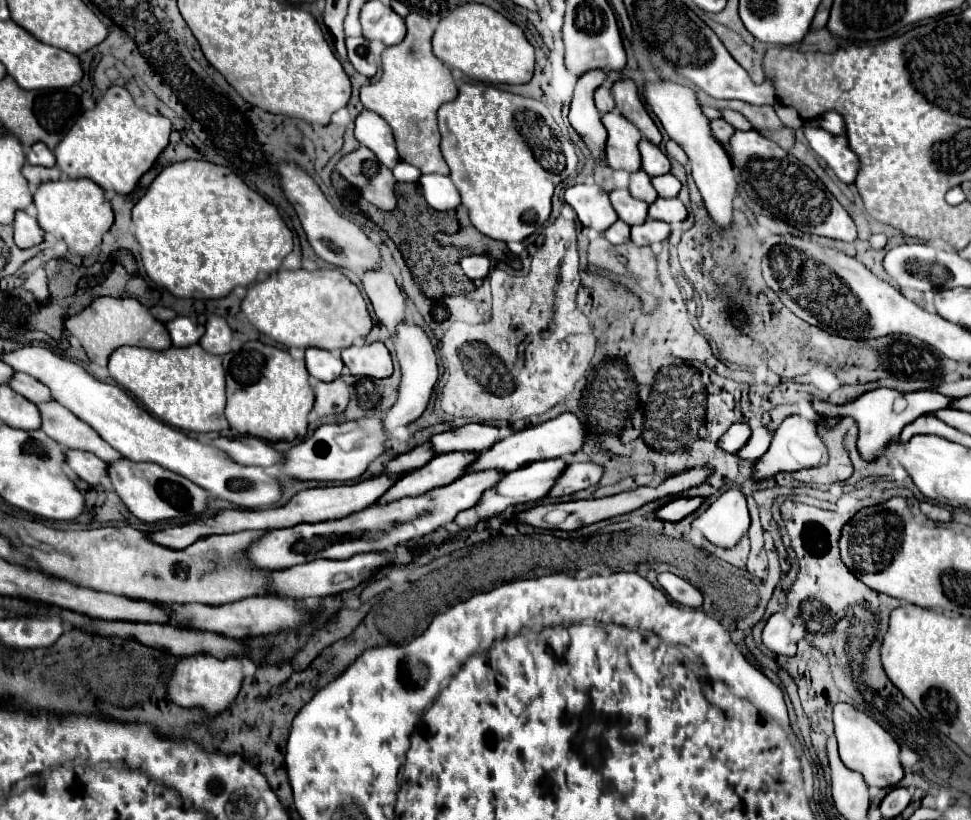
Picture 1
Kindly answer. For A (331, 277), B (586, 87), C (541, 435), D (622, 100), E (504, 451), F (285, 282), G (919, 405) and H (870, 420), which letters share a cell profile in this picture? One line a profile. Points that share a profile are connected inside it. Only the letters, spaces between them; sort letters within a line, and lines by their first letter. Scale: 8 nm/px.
A F
B
C E
D
G H

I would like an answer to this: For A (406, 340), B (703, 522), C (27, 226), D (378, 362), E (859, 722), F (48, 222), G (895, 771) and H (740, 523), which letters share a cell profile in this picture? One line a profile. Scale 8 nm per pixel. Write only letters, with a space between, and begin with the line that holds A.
A
B H
C
D
E G
F

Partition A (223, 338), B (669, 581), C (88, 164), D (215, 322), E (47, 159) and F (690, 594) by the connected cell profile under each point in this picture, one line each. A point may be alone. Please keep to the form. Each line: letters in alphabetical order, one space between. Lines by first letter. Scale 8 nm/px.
A D
B F
C
E

